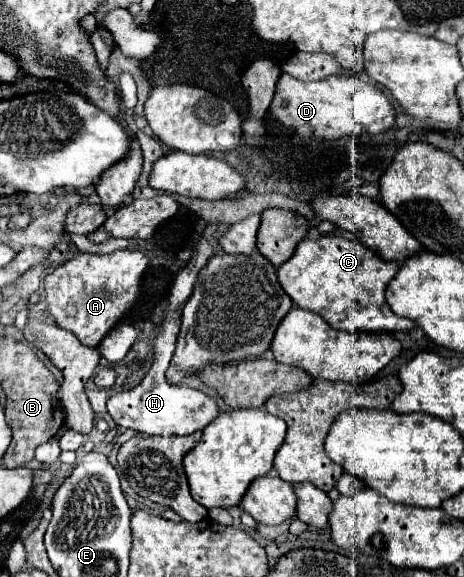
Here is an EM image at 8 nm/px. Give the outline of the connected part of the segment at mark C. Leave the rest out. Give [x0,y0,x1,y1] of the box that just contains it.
[277,235,417,333]

